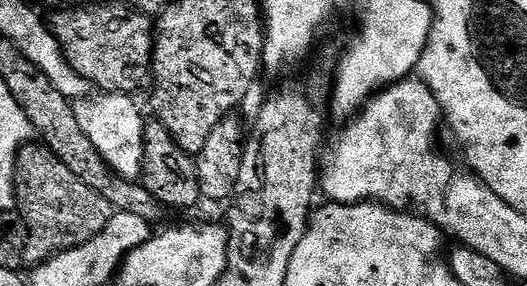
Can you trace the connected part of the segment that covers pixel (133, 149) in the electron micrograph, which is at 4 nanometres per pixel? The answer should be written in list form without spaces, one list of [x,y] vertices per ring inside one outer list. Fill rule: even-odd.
[[[98,92],[91,97],[77,99],[73,103],[73,108],[76,112],[76,120],[80,120],[80,128],[84,131],[84,136],[88,136],[92,148],[100,152],[110,171],[119,178],[138,180],[142,177],[146,122],[134,101],[135,99],[128,94]]]

